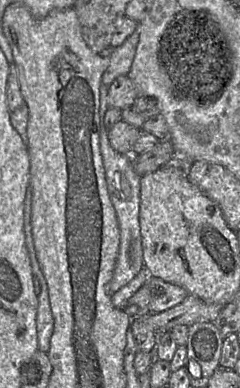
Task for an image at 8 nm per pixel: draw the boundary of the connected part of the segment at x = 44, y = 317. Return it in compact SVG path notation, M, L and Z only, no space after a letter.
M27 189L24 204L24 233L25 244L29 253L30 264L34 277L34 287L38 297L38 308L36 314L36 328L38 336L38 350L48 353L50 348L50 340L54 330L54 318L50 307L50 298L48 285L45 277L40 269L34 242L31 232L31 190Z

